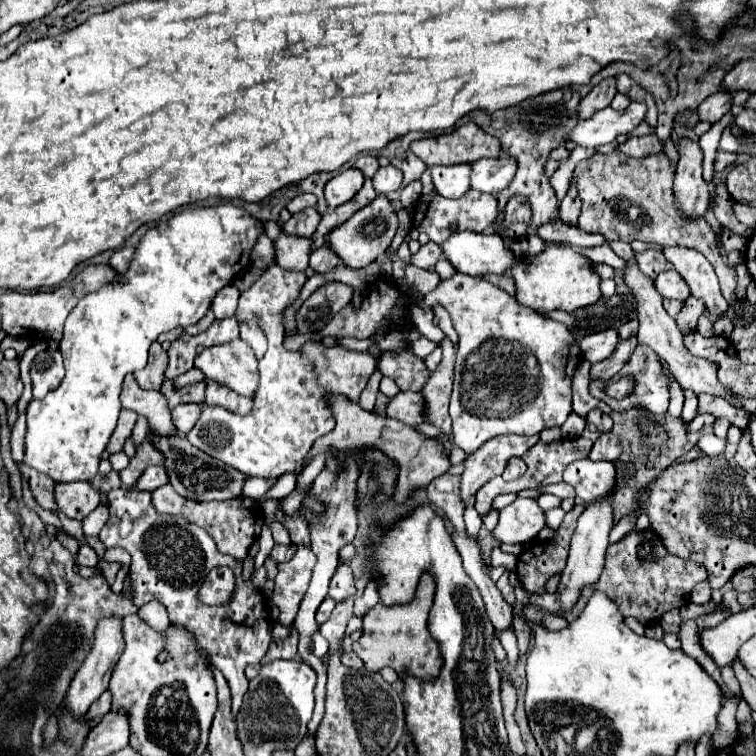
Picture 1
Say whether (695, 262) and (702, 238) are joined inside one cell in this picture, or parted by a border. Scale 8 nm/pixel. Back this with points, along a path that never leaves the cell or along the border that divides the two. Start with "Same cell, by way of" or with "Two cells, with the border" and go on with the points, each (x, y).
Two cells, with the border (665, 248), (682, 246), (702, 253), (708, 259), (709, 264), (712, 264), (712, 267), (715, 269), (722, 295), (729, 306)

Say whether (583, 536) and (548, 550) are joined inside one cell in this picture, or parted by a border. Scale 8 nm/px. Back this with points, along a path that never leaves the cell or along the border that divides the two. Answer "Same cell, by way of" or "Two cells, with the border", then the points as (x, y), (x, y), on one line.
Two cells, with the border (561, 572), (564, 570), (564, 567), (567, 563), (573, 530), (577, 527), (578, 517), (580, 517), (580, 515), (584, 512), (586, 503)

